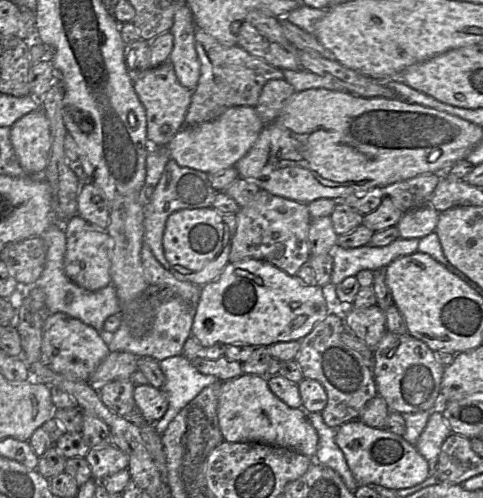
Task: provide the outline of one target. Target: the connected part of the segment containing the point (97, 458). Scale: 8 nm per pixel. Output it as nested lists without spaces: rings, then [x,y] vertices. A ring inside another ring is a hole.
[[[113,445],[93,447],[85,459],[90,465],[93,478],[98,482],[107,476],[128,469],[129,465],[128,455]]]

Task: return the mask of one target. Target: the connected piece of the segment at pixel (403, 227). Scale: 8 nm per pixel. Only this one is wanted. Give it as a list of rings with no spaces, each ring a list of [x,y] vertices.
[[[430,204],[405,212],[396,225],[400,238],[421,239],[435,232],[438,217],[439,212]]]

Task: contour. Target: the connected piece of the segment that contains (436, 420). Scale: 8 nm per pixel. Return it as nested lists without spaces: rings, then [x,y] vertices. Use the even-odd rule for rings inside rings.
[[[437,407],[431,411],[428,422],[415,445],[417,451],[428,462],[430,476],[435,473],[443,442],[452,434],[441,410],[442,407]]]

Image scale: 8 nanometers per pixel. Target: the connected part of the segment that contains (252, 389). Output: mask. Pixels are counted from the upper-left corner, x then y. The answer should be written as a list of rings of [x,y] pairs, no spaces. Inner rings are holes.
[[[242,374],[223,381],[217,406],[220,431],[227,442],[259,442],[276,447],[291,448],[303,455],[315,458],[318,434],[305,411],[291,408],[274,395],[267,377]]]

